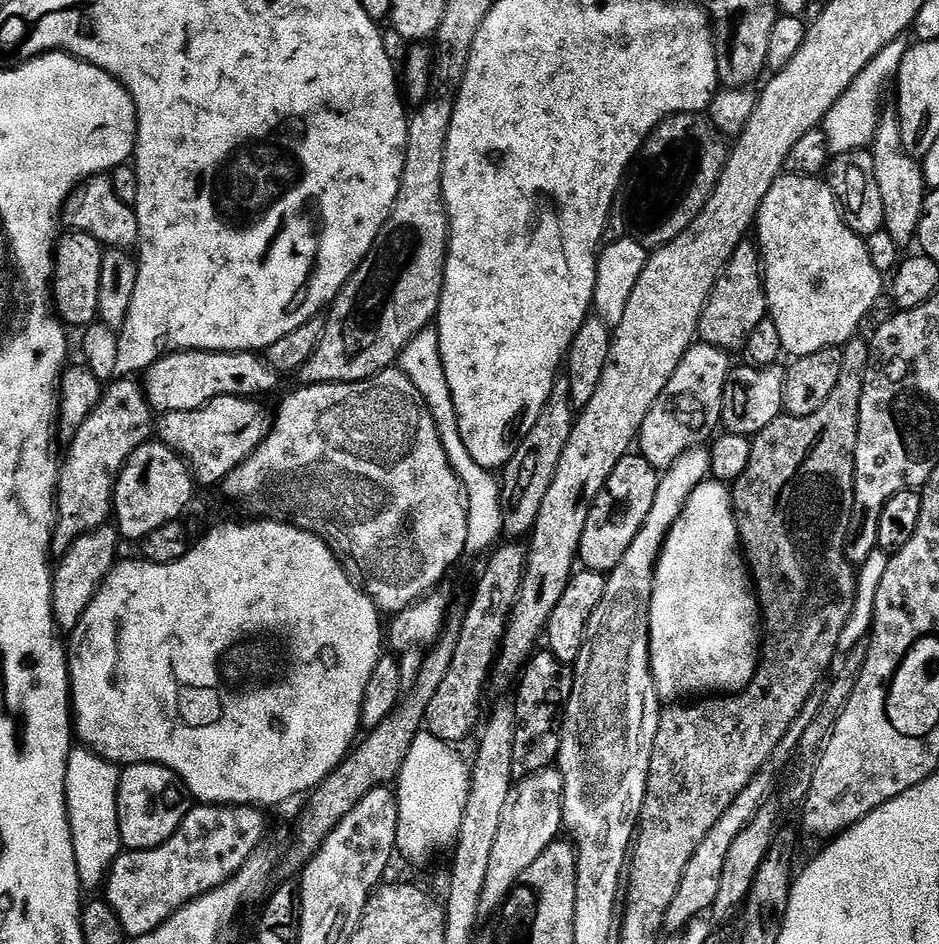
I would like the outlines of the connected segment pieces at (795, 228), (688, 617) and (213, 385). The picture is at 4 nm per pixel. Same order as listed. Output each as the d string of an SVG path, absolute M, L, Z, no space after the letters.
M781 174L770 186L770 194L766 194L766 198L760 207L760 213L756 216L754 240L758 245L758 251L762 261L764 293L768 296L770 318L774 322L774 326L778 326L778 338L782 338L784 352L787 353L787 355L790 354L789 357L799 358L801 356L809 356L818 350L840 348L847 344L849 340L857 335L856 330L859 328L860 323L871 314L872 307L879 302L880 291L882 291L883 288L885 291L885 277L874 266L874 262L870 262L870 254L868 253L865 237L859 236L854 230L850 230L850 226L846 226L846 222L840 217L840 207L836 204L832 189L828 187L823 179L815 176Z
M709 478L698 485L694 494L690 494L686 509L686 521L677 523L674 531L669 535L667 545L660 554L660 561L656 563L656 581L652 587L652 605L648 615L648 633L650 634L650 658L652 659L652 677L656 683L656 692L661 701L676 702L681 698L692 698L697 694L736 694L748 687L756 677L758 667L758 653L762 648L762 613L754 591L753 581L746 567L746 561L740 547L740 535L736 529L736 515L732 512L732 494L723 483Z
M169 352L148 367L142 376L142 389L153 413L204 408L214 398L242 396L260 398L278 380L277 373L255 352Z

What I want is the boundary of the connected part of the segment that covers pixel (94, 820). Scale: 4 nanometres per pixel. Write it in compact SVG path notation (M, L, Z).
M84 746L73 747L68 753L64 793L68 803L70 834L74 842L74 858L78 878L85 893L103 889L112 863L120 856L120 823L118 822L118 786L121 769Z

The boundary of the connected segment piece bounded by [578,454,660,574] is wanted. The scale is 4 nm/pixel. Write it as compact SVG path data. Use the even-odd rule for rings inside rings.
M629 454L622 457L612 473L612 484L606 484L610 486L612 494L602 494L602 498L596 499L590 510L590 518L586 518L586 530L582 530L578 560L579 563L584 563L581 565L589 572L607 574L616 569L626 550L630 550L630 542L638 538L638 530L642 530L646 514L650 514L650 506L654 506L654 494L658 494L660 476L657 469L653 468L650 462L646 462L642 455ZM618 510L624 512L624 516L608 514Z

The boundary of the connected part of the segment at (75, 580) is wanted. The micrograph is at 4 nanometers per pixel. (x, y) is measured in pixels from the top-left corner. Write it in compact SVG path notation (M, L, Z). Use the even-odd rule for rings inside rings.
M115 527L95 528L76 539L67 552L59 557L60 565L55 565L52 574L52 621L61 633L70 634L78 622L82 622L86 606L90 606L94 594L117 563L116 540L118 532Z

